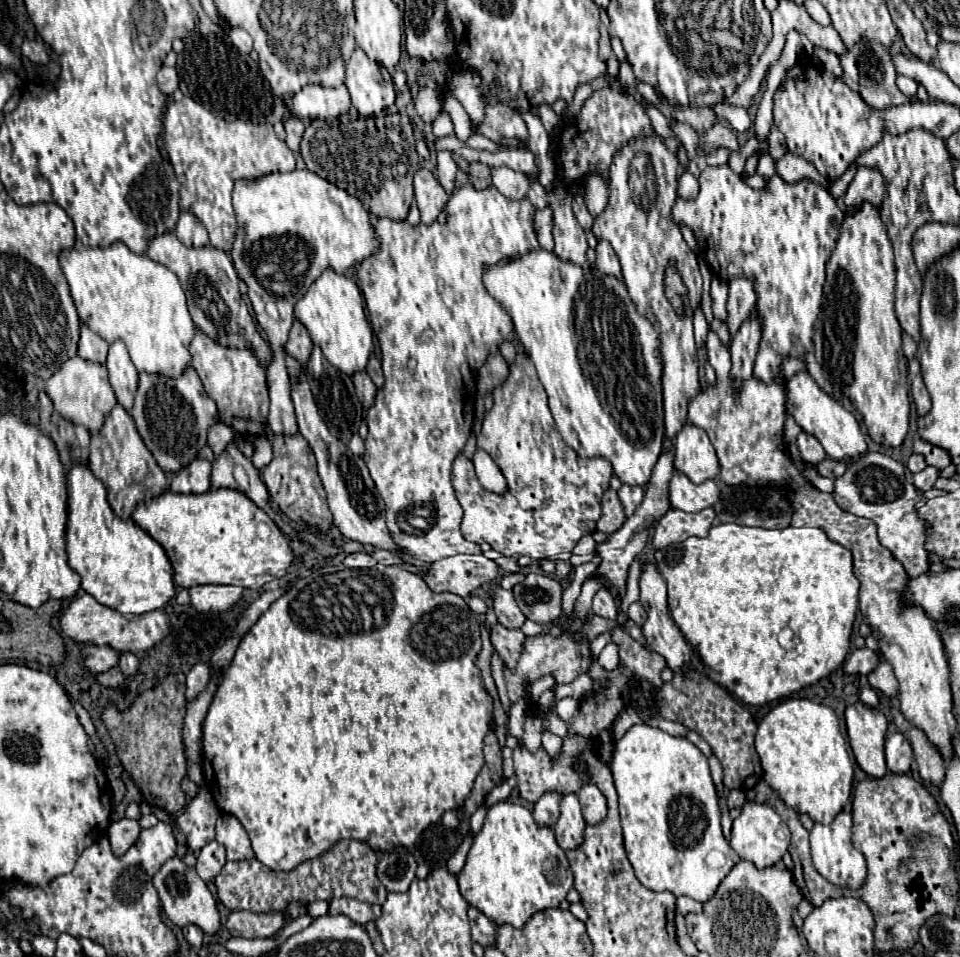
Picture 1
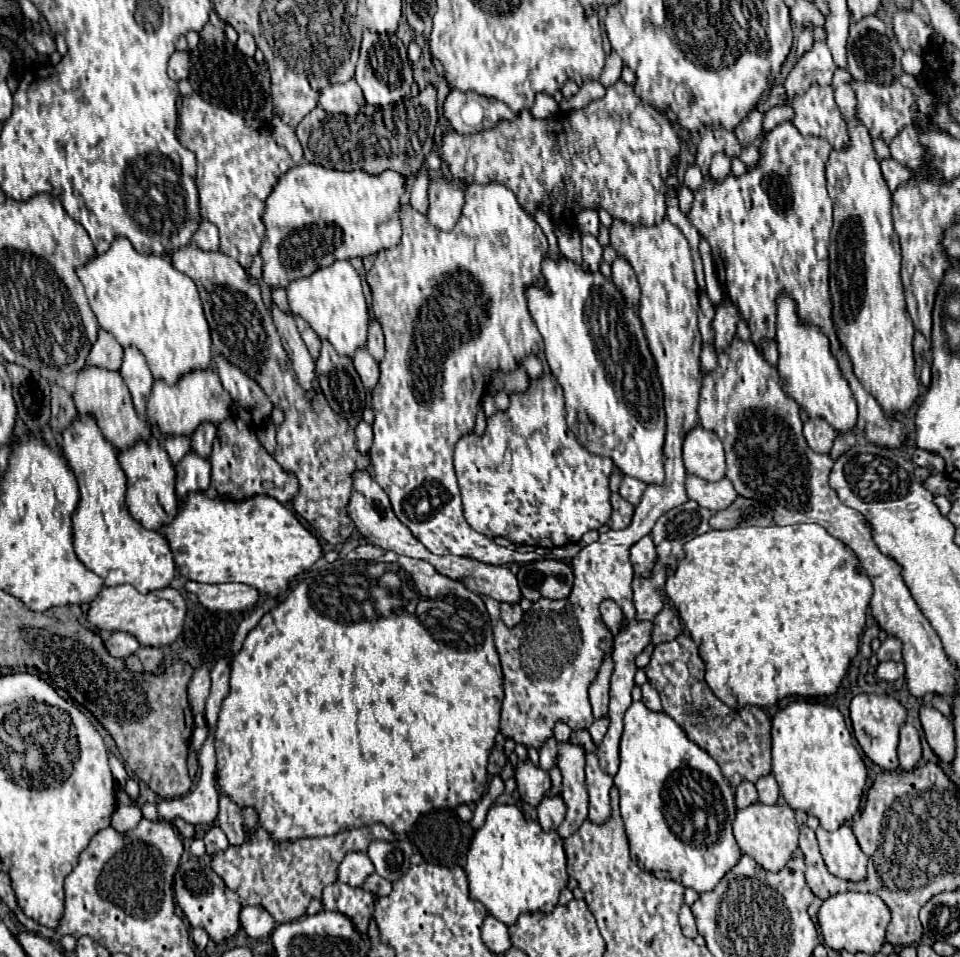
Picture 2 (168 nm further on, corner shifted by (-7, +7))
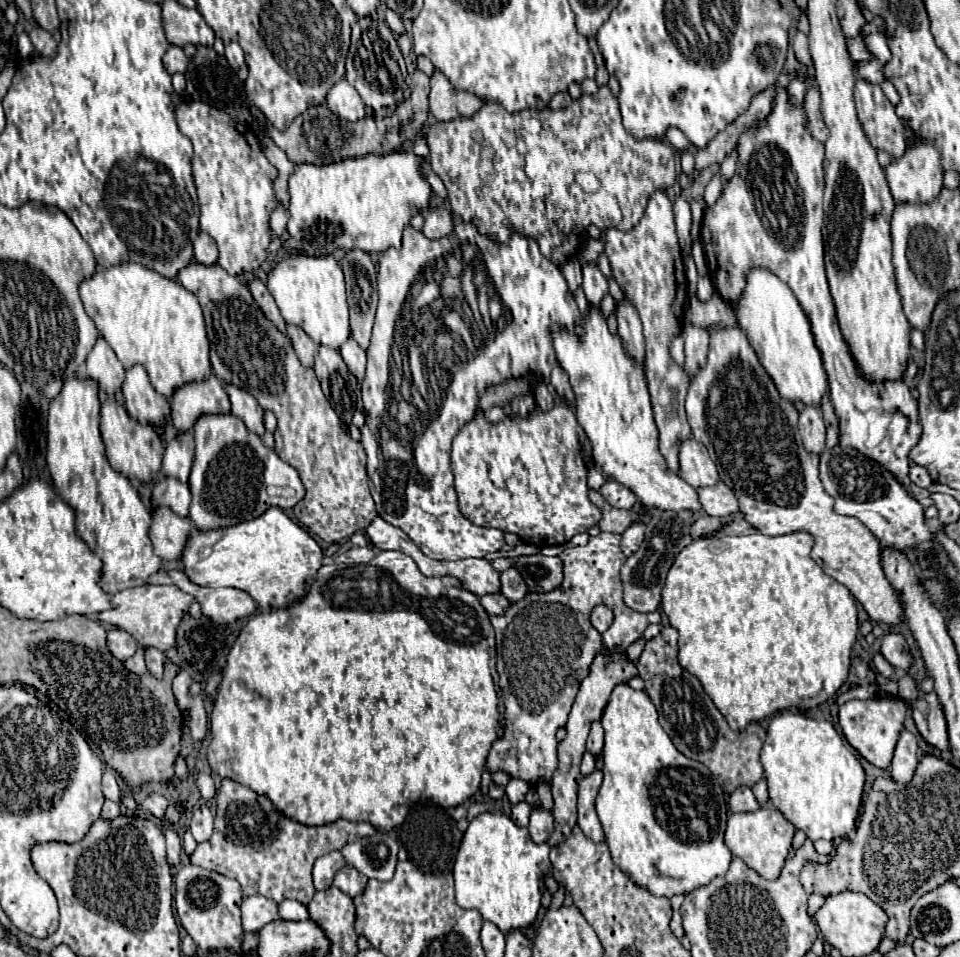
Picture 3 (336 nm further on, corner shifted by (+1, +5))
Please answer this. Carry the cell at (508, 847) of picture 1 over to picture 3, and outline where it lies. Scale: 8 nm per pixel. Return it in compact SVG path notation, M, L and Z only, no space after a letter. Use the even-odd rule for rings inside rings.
M478 814L464 832L454 862L456 904L476 908L484 920L496 924L502 932L534 924L546 890L544 876L552 874L548 852L546 842L532 842L528 830L516 826L506 814Z

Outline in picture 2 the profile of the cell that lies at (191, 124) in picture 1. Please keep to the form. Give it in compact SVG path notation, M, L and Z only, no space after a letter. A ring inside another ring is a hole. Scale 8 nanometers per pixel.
M198 94L184 96L180 110L178 138L198 158L196 186L200 194L200 214L220 230L220 250L250 268L264 238L264 200L278 178L292 166L288 152L272 136L246 126L244 118L226 108L218 108Z

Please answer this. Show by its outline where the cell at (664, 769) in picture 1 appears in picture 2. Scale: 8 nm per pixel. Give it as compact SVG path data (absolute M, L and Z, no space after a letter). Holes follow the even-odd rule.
M632 702L624 714L624 732L620 740L620 770L614 776L620 794L620 816L624 820L630 856L636 864L656 878L666 878L692 888L698 894L712 890L718 880L740 860L742 852L732 834L736 814L734 792L720 766L706 750L686 738L682 728L666 714L652 712L644 702Z

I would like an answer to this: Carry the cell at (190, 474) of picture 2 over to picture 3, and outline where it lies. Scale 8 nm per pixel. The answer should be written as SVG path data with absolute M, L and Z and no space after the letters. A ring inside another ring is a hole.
M160 478L152 490L152 502L168 506L178 516L188 516L190 508L190 486L178 482L178 478Z

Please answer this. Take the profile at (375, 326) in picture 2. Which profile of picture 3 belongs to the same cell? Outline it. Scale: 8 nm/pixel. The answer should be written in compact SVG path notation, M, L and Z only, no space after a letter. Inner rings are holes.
M350 250L342 260L342 270L346 278L352 338L366 350L370 346L374 312L378 302L376 268L366 252Z

